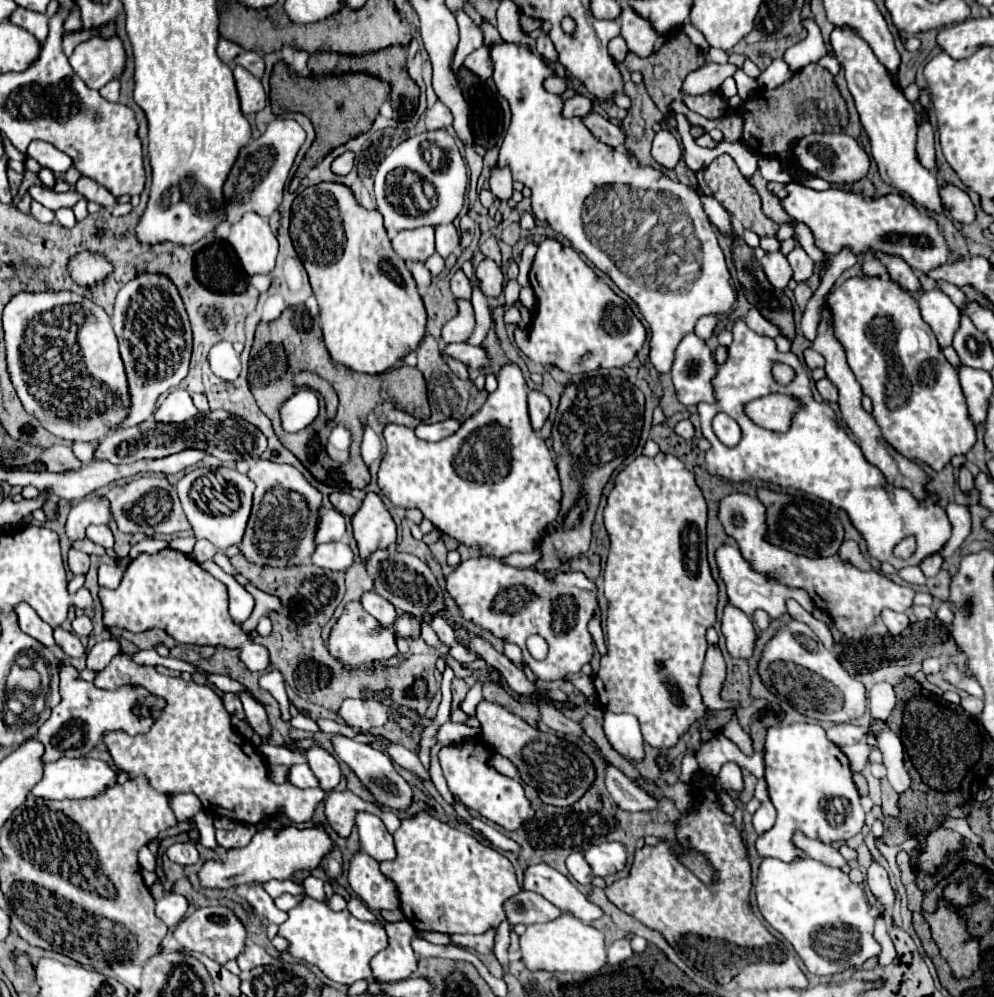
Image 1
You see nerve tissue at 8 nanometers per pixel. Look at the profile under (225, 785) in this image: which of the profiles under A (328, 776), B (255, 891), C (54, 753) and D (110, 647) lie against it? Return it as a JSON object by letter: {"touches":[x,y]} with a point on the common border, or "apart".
{"A":{"touches":[322,790]},"B":"apart","C":{"touches":[142,688]},"D":{"touches":[109,662]}}

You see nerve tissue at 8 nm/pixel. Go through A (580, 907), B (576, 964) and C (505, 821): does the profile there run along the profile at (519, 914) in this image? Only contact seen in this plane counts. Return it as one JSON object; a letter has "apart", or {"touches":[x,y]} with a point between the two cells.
{"A":{"touches":[544,898]},"B":{"touches":[545,922]},"C":"apart"}

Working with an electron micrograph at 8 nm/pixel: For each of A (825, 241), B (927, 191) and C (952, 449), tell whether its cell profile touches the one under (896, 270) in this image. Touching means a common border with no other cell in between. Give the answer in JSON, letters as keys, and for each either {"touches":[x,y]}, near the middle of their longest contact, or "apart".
{"A":{"touches":[904,260]},"B":"apart","C":{"touches":[899,286]}}

